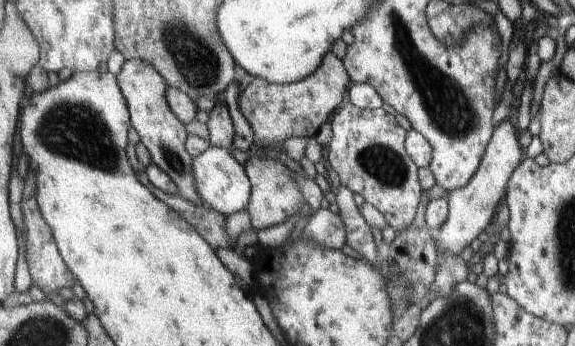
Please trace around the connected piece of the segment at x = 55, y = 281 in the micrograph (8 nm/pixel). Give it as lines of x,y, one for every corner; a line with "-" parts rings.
35,196
31,197
29,201
22,201
21,213
23,213
23,225
25,225
25,261
33,279
32,283
39,285
39,289
43,291
45,295
53,295
53,293
59,293
59,289
65,289
65,287
73,287
73,285
79,284
75,275
67,269
67,264
63,261
51,229
47,227
47,223
43,221
43,216
39,211

